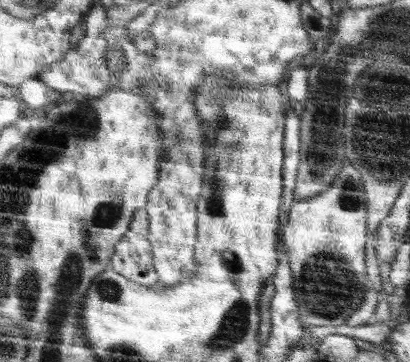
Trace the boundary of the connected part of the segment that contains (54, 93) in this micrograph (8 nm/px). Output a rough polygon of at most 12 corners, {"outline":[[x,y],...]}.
{"outline":[[38,77],[18,86],[27,111],[40,112],[61,101],[58,90]]}

